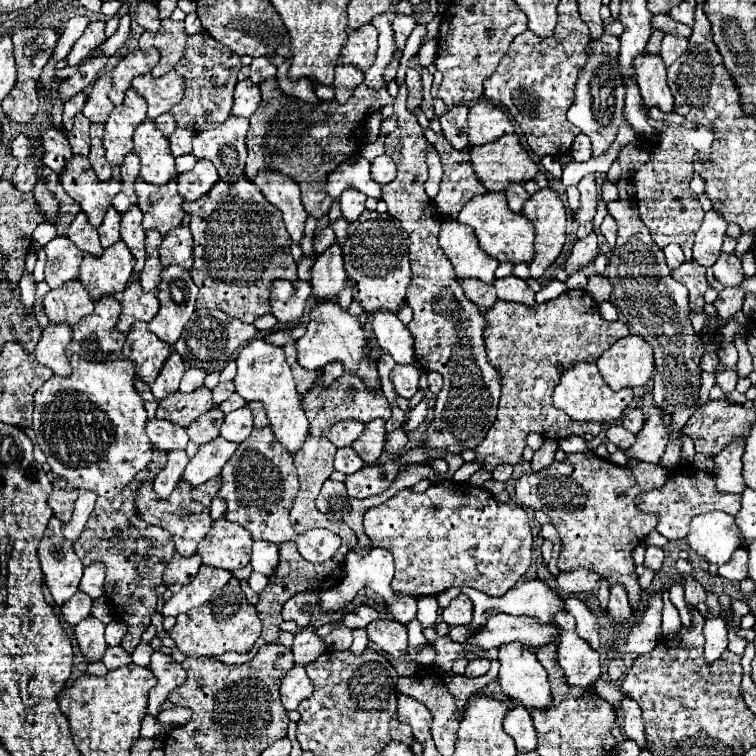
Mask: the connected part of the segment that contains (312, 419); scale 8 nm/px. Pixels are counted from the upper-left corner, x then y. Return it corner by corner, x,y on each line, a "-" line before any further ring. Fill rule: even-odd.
320,372
320,378
316,382
316,386
302,396
302,406
304,406
304,412
306,412
306,418
310,422
310,434
312,436
322,436
324,430
328,430
332,424
340,422
340,420
360,420
364,424
368,424
370,420
374,418
382,418
382,420
388,420
392,416
392,410
390,410
390,404
386,402
384,394
382,392
370,392
366,390
364,382
354,376
354,374
344,374
340,376
338,380
334,380
334,384
326,390
322,386
322,372

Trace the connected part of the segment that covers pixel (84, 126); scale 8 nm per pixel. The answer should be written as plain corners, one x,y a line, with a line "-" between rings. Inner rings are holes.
78,112
74,116
74,128
72,132
66,136
70,146
72,146
72,152
74,154
80,154
80,156
88,156
90,152
90,136
88,136
88,126
90,122
86,120
86,116
82,112

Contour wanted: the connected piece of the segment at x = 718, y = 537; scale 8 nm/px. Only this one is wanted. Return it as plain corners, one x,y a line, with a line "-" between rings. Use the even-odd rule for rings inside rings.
724,512
700,514
690,524
686,542
692,552
710,564
724,564
732,558
732,552
740,546
734,516

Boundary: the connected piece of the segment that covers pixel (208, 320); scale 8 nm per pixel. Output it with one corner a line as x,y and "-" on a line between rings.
196,310
192,314
192,320
184,326
184,336
174,344
174,350
182,356
186,366
204,368
206,372
220,372
224,364
228,364
230,354
234,354
240,346
254,340
258,336
258,330
254,324
244,324
242,320
226,316
222,310

